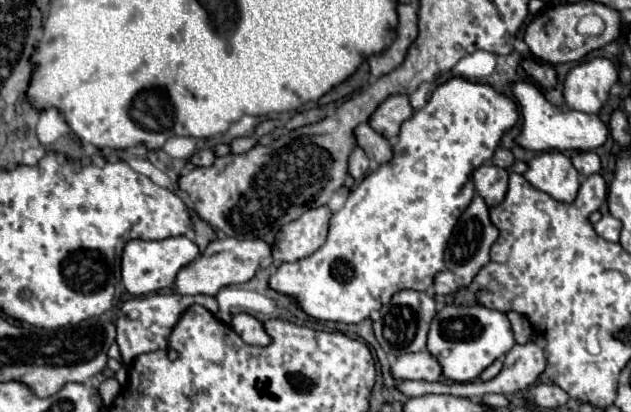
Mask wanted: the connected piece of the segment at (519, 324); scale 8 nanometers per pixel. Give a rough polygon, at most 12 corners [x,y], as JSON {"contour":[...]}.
{"contour":[[507,311],[515,341],[527,343],[531,325],[523,315]]}

